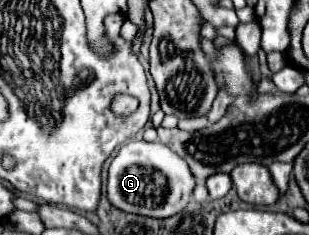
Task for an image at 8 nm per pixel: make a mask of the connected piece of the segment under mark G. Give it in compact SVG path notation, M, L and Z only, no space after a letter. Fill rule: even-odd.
M130 140L120 148L118 156L110 164L106 194L112 206L128 214L140 214L150 218L170 218L186 208L192 196L194 184L196 180L188 170L186 162L182 162L182 158L176 156L168 146L160 142Z

